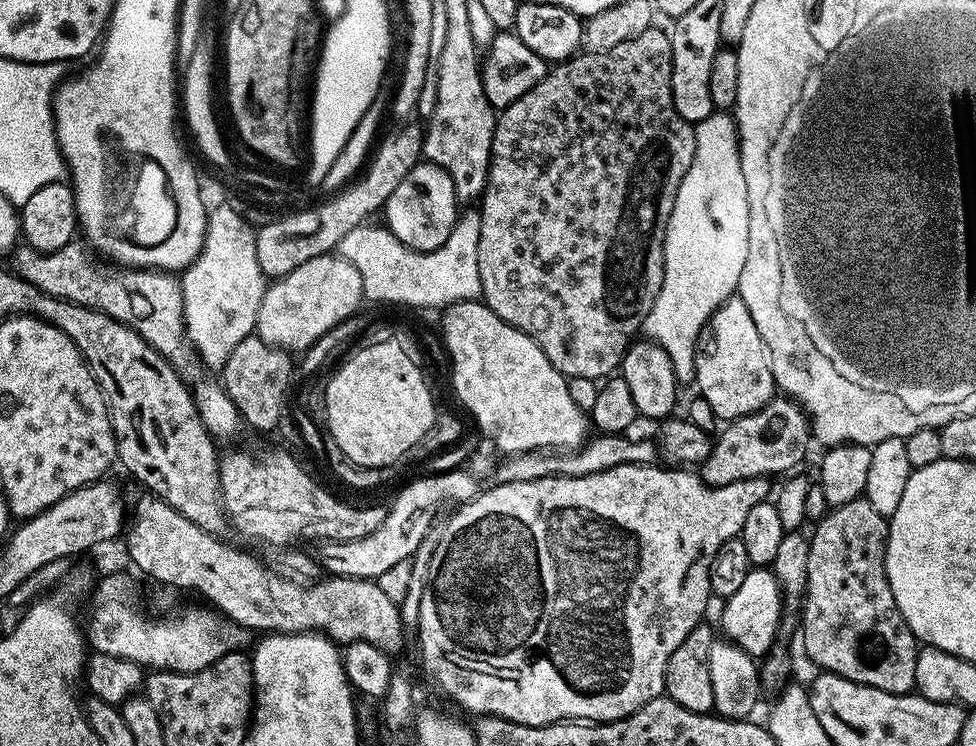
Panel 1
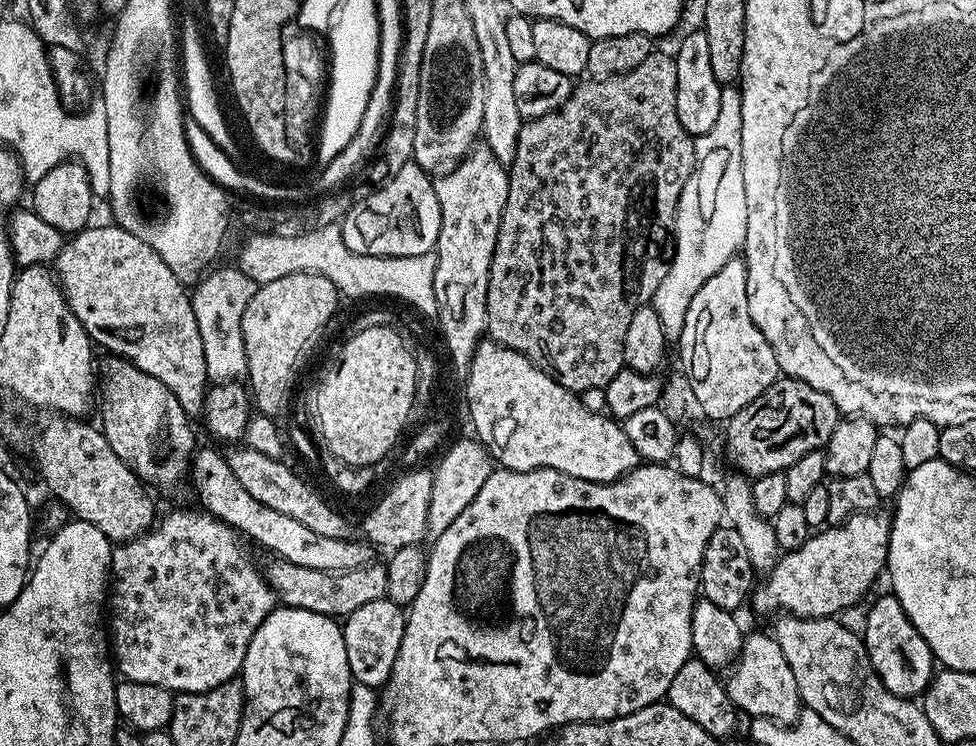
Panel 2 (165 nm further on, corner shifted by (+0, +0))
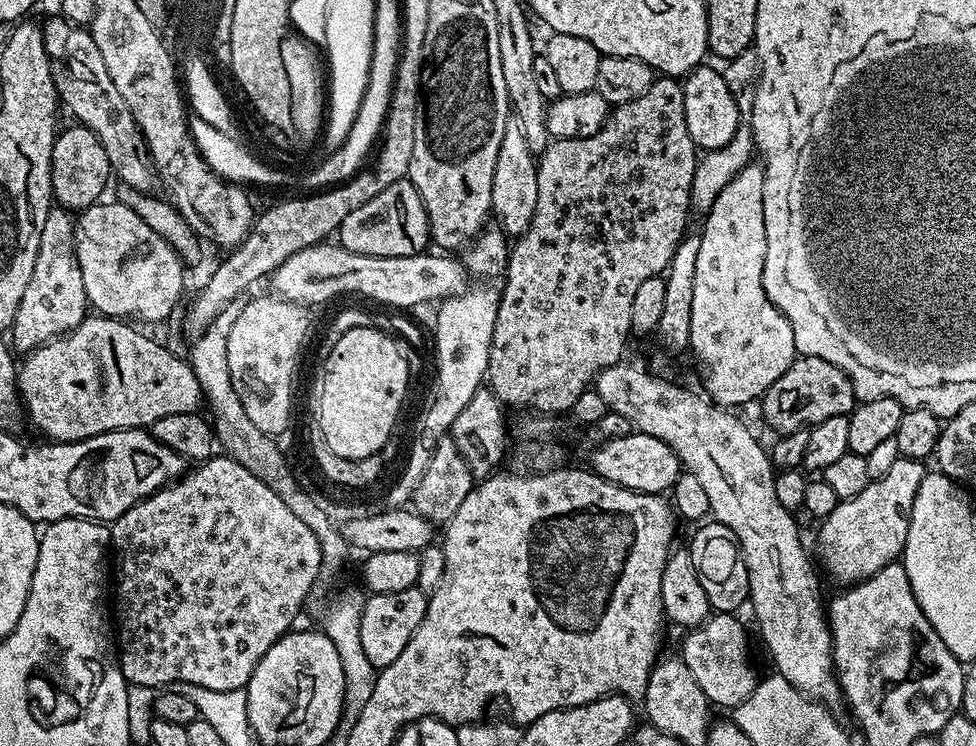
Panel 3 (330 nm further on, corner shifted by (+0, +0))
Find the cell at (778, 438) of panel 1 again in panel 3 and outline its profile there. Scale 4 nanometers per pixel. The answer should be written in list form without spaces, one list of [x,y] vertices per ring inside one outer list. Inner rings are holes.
[[[800,356],[770,386],[762,397],[763,423],[773,428],[773,433],[798,432],[818,422],[826,422],[826,418],[848,416],[858,401],[848,376],[838,366],[826,362],[822,358]]]

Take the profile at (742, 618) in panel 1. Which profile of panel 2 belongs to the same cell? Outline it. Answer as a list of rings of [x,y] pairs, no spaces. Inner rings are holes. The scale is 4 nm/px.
[[[884,510],[854,512],[843,524],[817,531],[798,549],[785,551],[774,567],[767,569],[768,577],[755,585],[750,608],[760,616],[776,612],[802,618],[839,617],[839,612],[854,607],[882,576],[891,533],[892,522]]]

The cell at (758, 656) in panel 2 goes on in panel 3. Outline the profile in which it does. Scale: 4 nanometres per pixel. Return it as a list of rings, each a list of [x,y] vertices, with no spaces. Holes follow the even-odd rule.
[[[717,612],[708,617],[699,628],[691,629],[678,649],[685,666],[694,674],[702,694],[706,694],[709,705],[734,710],[755,690],[758,675],[752,669],[752,660],[748,657],[748,632],[740,621],[739,615],[731,612]]]

